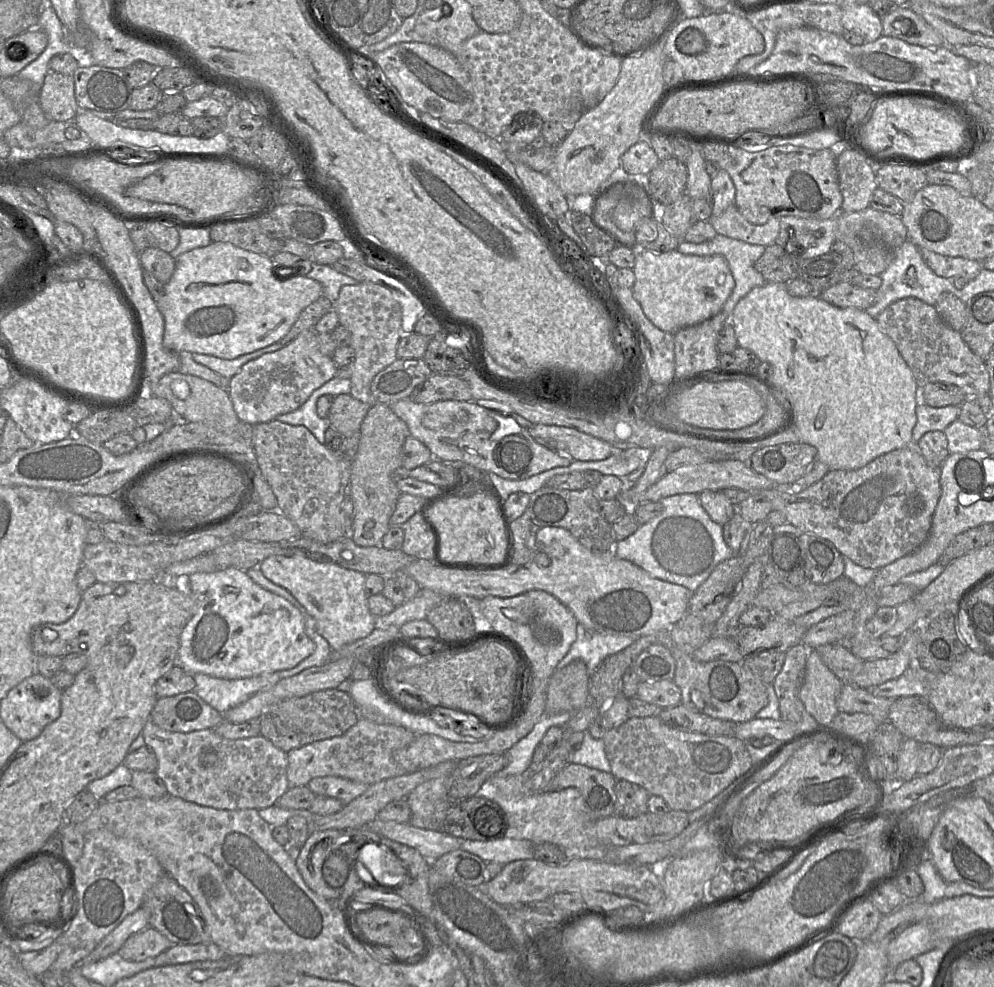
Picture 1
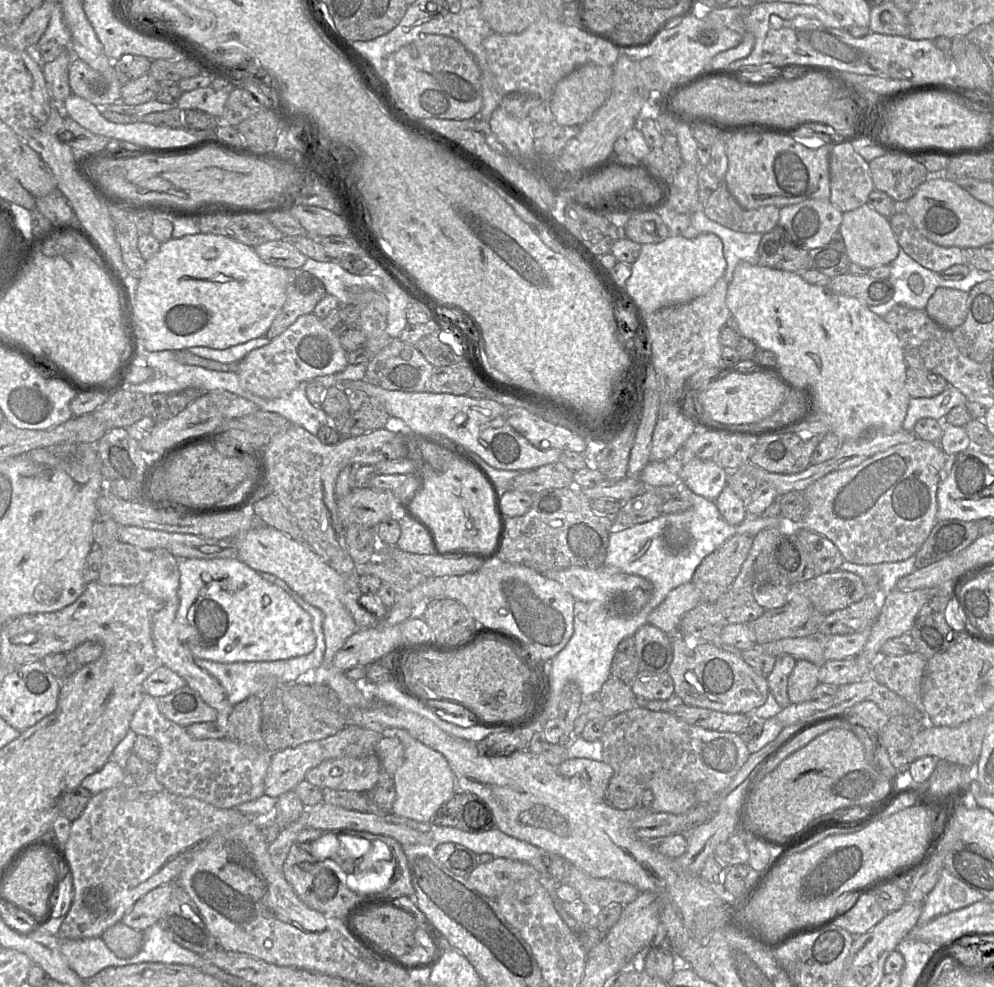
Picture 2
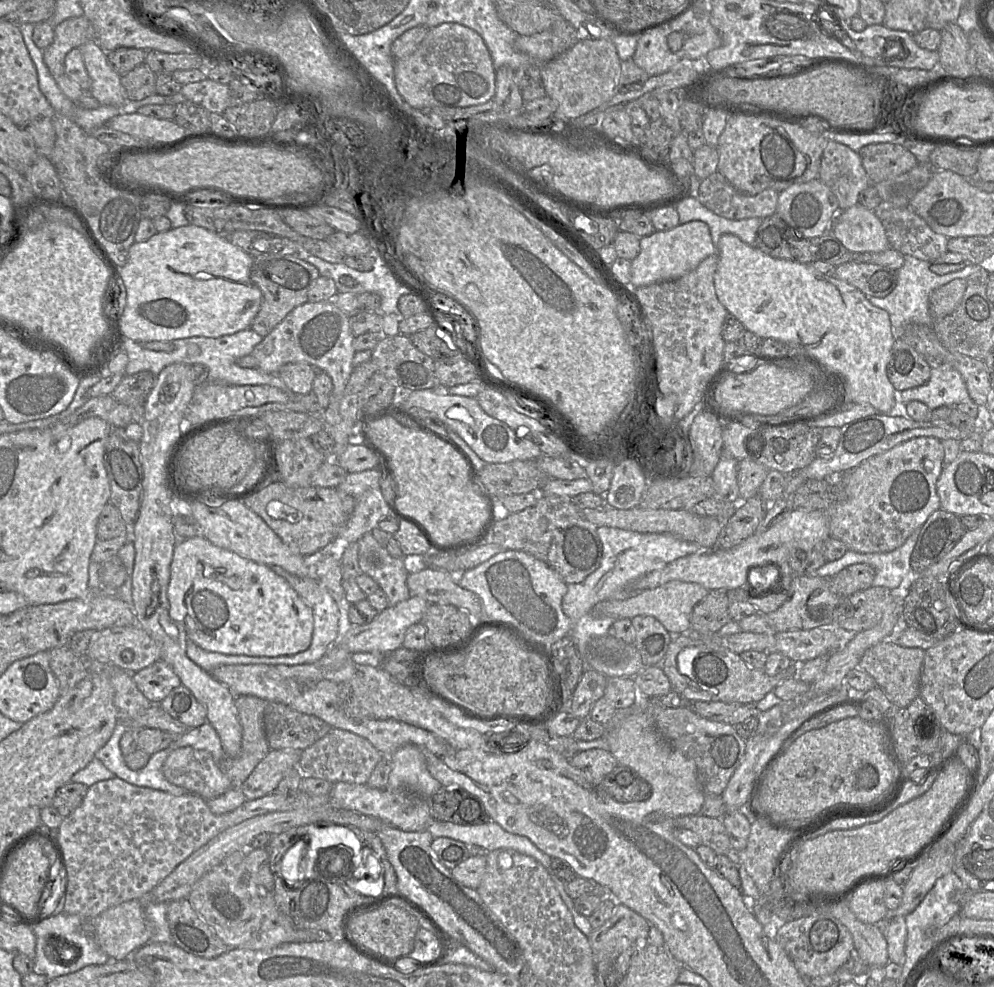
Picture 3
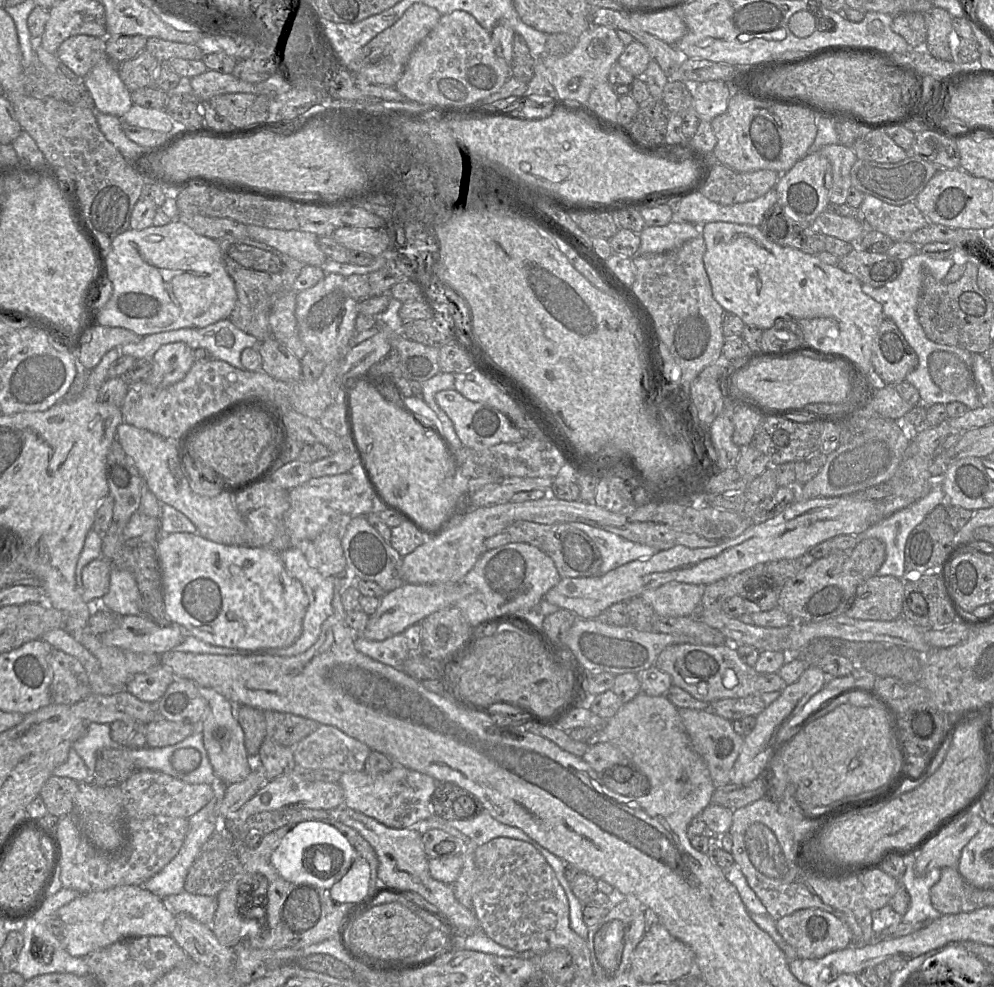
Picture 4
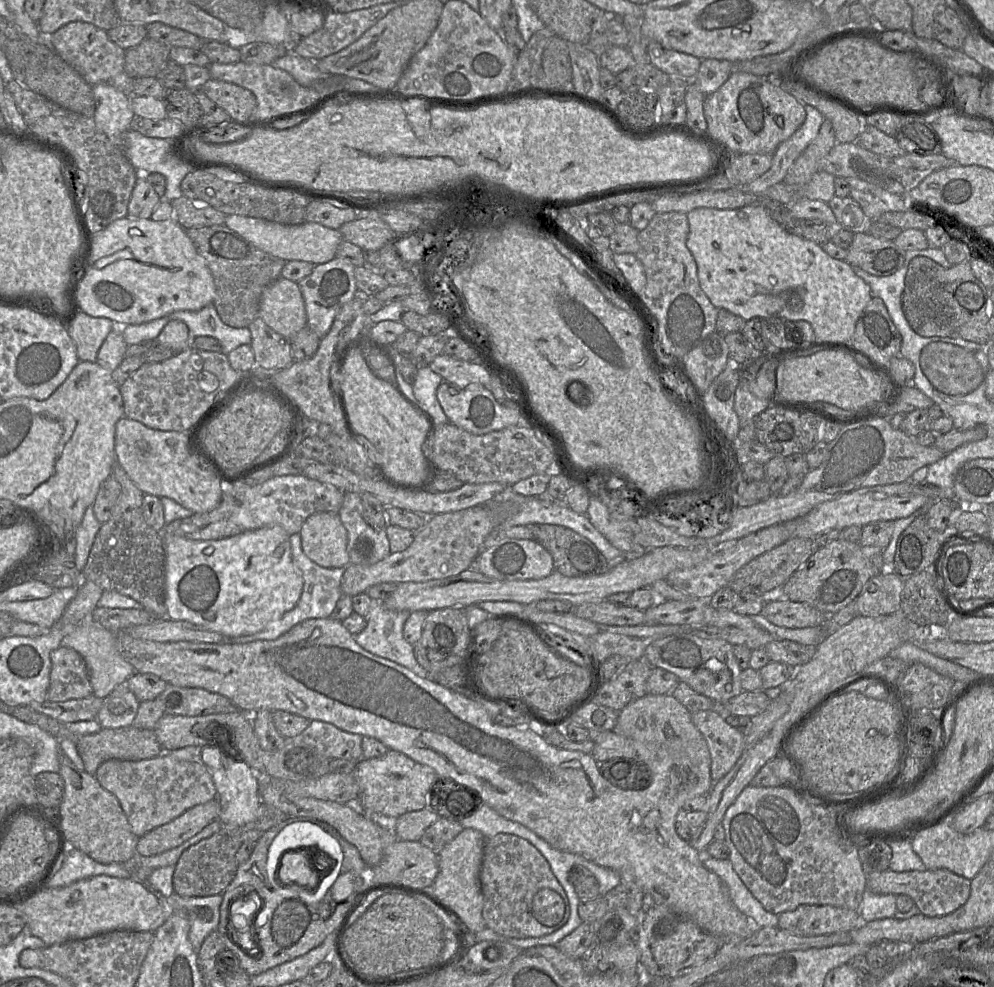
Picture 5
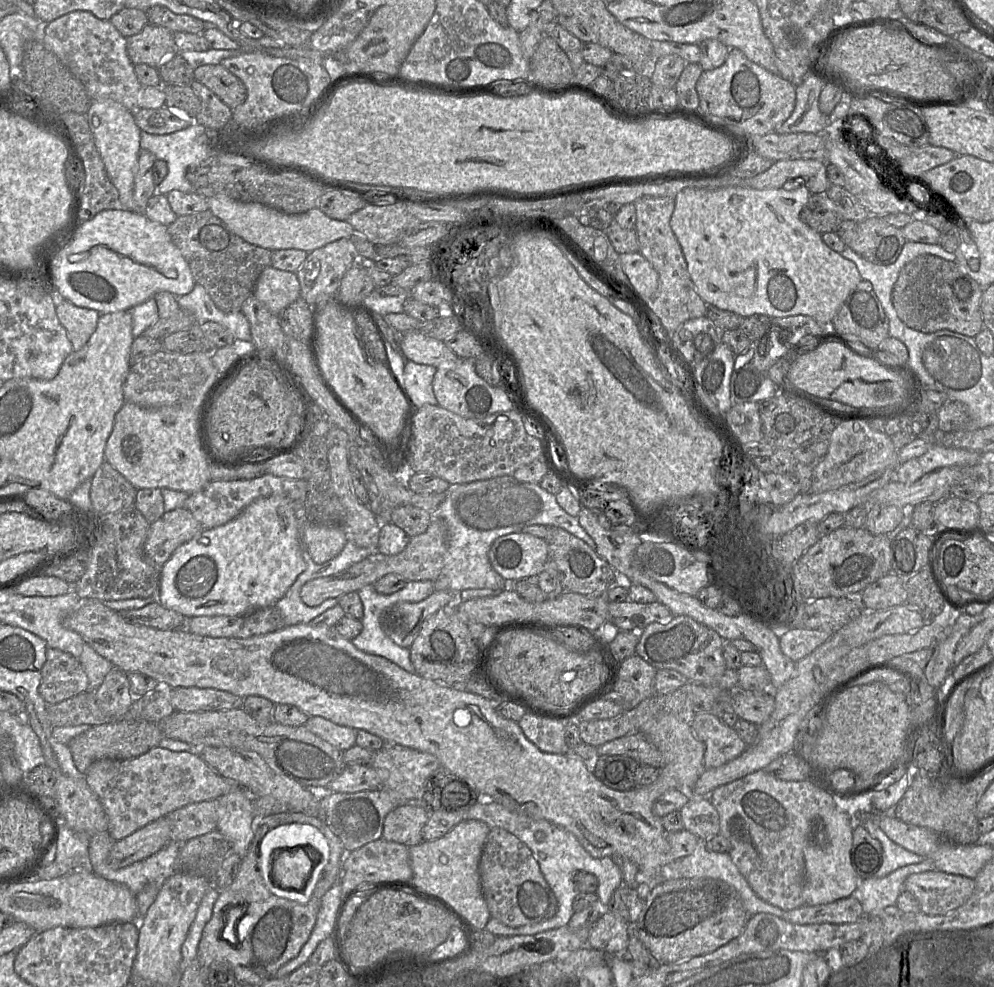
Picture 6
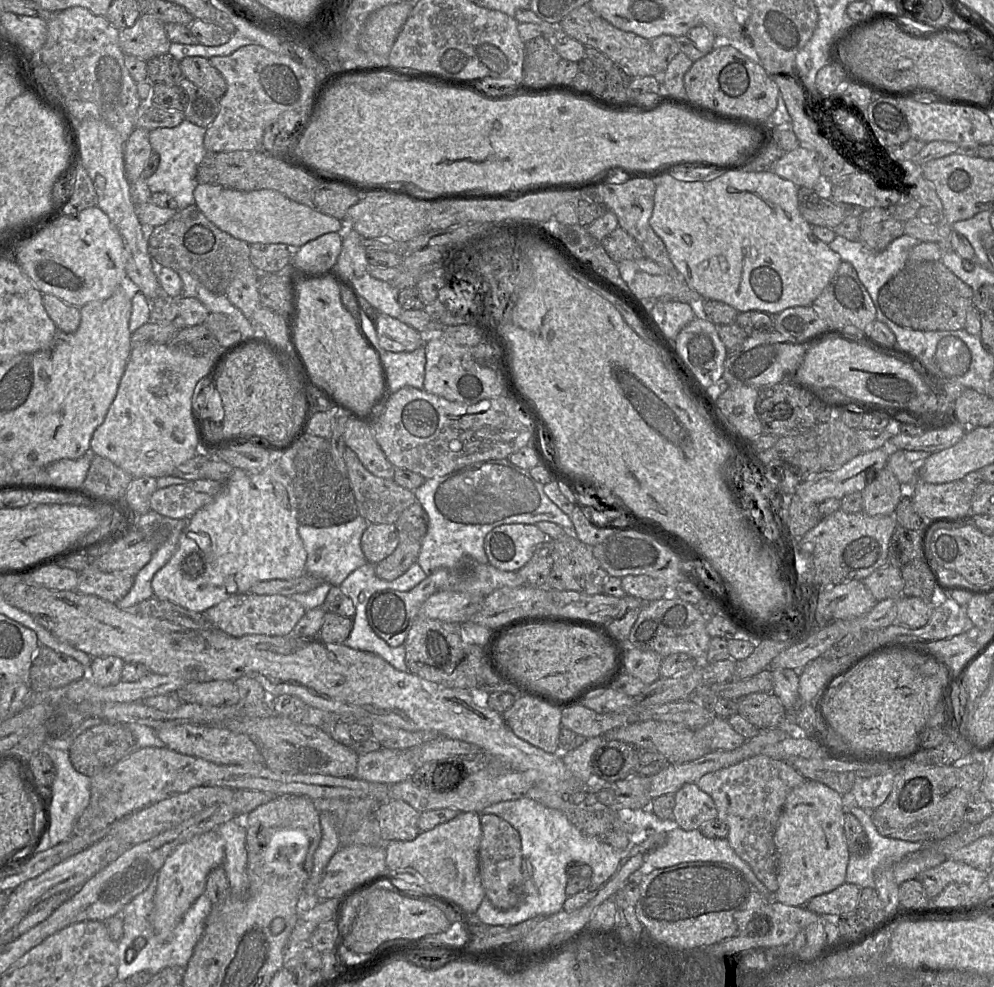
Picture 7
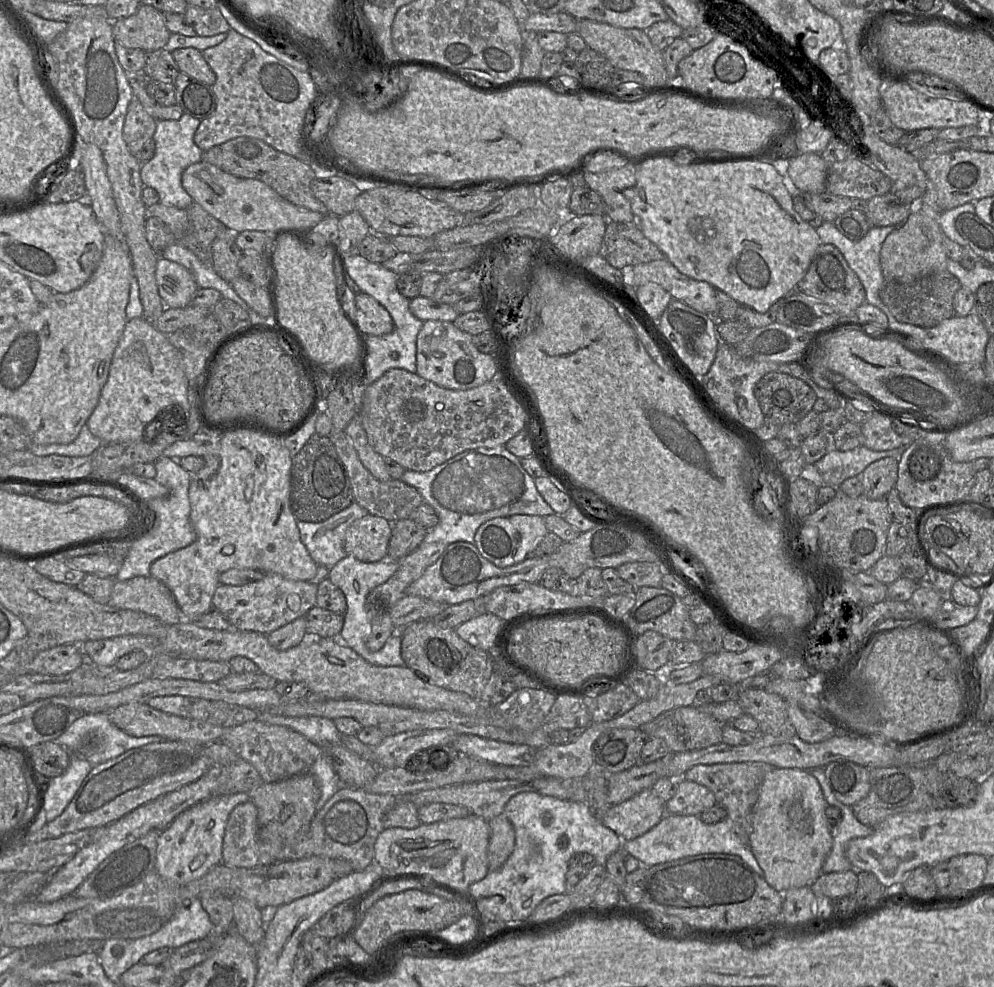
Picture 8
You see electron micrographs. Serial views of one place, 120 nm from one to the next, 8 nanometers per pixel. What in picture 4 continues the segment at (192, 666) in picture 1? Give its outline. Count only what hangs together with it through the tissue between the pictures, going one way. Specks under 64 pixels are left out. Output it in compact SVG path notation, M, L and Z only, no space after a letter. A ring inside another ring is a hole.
M196 533L162 534L157 554L163 574L165 610L172 624L179 625L204 642L250 652L291 646L301 636L309 599L301 583L290 576L281 554L247 545L225 545Z

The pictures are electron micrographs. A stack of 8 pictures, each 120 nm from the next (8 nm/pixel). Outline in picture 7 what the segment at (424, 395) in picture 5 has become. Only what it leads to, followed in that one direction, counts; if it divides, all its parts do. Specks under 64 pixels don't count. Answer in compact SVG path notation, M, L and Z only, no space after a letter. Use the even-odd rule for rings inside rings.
M424 345L412 352L391 352L384 350L385 355L381 356L387 370L389 388L391 393L398 391L405 386L411 386L424 390L426 355Z

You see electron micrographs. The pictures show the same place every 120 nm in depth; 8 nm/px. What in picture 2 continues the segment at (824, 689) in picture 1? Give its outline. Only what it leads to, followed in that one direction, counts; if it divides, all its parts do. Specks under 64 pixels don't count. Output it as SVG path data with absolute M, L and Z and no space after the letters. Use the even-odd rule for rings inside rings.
M797 660L787 683L791 703L801 703L813 699L812 692L820 683L818 674L819 666L808 660Z

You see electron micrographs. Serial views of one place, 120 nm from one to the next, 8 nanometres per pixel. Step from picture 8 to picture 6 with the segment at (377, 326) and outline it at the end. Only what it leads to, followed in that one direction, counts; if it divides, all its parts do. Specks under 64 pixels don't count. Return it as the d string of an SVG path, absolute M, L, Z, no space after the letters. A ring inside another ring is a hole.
M408 331L403 334L400 352L407 360L436 368L444 362L459 359L443 341L418 331Z

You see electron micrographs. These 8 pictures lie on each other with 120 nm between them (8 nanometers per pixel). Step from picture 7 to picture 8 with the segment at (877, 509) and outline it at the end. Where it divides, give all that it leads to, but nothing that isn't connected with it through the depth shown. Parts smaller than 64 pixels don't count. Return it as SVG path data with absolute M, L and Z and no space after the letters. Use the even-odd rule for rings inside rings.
M885 457L869 464L860 474L863 494L871 499L885 498L895 487L898 477L898 462L894 457Z

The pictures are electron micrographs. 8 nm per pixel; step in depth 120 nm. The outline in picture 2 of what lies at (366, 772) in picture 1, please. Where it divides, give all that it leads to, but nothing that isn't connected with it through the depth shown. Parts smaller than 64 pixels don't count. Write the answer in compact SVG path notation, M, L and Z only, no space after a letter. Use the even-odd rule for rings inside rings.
M346 725L334 736L322 740L303 743L278 752L271 752L271 761L264 780L264 795L278 798L292 791L305 779L307 772L325 760L333 758L363 758L375 753L377 743L383 737L382 733L356 725Z

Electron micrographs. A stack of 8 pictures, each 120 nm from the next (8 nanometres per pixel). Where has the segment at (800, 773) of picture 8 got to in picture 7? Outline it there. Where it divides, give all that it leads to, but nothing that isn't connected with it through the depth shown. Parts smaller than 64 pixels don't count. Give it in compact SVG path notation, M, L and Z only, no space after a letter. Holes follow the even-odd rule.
M806 780L788 794L774 834L778 880L774 895L777 901L803 907L812 898L831 892L846 882L850 853L843 830L844 813L842 797L820 782Z

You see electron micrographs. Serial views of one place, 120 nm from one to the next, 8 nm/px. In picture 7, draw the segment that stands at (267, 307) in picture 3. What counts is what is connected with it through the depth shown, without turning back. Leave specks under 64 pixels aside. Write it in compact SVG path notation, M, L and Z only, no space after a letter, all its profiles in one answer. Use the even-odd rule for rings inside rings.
M196 203L178 210L166 223L154 227L149 237L152 259L164 267L185 270L194 275L209 291L226 295L228 286L241 264L250 264L249 243L217 227Z

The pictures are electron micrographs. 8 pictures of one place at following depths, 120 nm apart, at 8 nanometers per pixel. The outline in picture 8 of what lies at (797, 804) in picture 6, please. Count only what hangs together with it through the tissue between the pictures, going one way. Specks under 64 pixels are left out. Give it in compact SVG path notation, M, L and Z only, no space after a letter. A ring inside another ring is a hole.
M763 762L720 763L713 765L695 765L682 778L709 788L716 802L723 806L732 820L734 831L741 841L749 846L752 832L752 810L758 799L759 787L767 773L777 767Z

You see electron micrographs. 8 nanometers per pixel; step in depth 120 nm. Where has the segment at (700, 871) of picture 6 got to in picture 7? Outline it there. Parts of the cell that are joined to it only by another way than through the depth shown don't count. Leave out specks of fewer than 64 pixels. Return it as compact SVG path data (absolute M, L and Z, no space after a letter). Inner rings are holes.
M670 825L665 830L666 838L664 843L646 855L646 868L662 869L693 861L724 862L742 871L770 902L777 902L775 895L770 893L764 884L758 880L751 867L733 850L727 838L707 838L701 833L700 829L686 831L675 825Z

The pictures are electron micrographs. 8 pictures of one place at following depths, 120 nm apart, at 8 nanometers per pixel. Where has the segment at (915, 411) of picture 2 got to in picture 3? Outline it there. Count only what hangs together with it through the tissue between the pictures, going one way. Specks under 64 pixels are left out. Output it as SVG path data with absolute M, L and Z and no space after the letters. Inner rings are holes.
M948 364L931 368L926 384L900 392L892 411L883 415L903 415L905 405L914 400L924 403L930 410L942 406L952 409L959 403L972 401L963 377Z

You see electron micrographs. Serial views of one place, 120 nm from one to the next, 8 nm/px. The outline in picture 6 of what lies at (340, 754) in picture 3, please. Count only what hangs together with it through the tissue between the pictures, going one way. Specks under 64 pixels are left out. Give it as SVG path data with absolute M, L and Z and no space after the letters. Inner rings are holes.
M309 716L305 726L342 752L356 745L357 730L353 728L335 724L320 716Z

